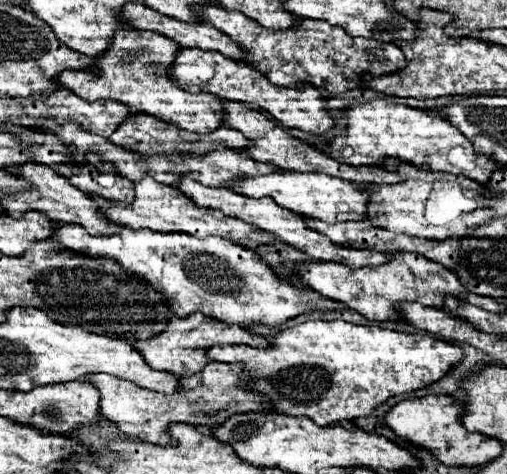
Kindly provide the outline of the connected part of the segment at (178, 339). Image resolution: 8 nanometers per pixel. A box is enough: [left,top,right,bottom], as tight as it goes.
[135,313,269,377]

